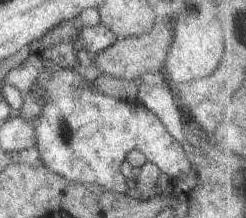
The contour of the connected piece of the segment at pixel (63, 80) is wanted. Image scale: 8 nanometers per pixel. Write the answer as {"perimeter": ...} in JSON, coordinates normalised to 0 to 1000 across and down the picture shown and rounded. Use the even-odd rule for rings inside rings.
{"perimeter":[[[183,307],[159,344],[150,385],[134,399],[134,422],[159,427],[163,417],[187,440],[179,445],[171,532],[134,555],[150,647],[142,674],[159,683],[179,757],[280,835],[346,839],[366,853],[402,849],[435,858],[459,881],[512,890],[528,858],[516,849],[516,821],[488,789],[488,757],[537,683],[573,693],[602,743],[630,748],[654,794],[675,794],[703,826],[805,789],[797,739],[780,739],[780,720],[797,720],[797,706],[752,665],[720,651],[630,518],[561,463],[524,468],[411,431],[317,335],[317,317]]]}

